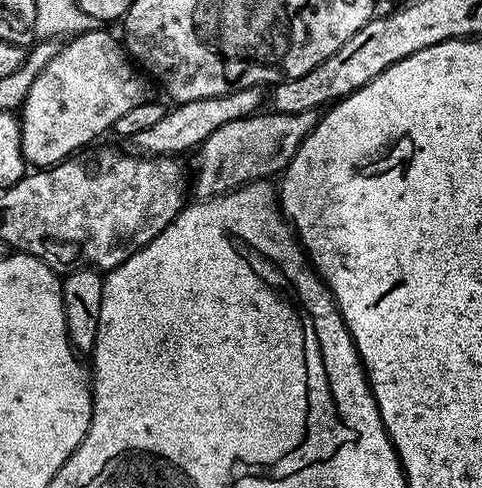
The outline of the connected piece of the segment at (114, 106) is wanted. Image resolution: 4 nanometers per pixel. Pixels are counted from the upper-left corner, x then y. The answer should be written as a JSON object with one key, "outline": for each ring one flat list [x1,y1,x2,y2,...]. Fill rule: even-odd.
{"outline":[[97,28,77,34,65,41,60,47,58,56,42,68,38,80,30,84,30,92,24,105,18,111,20,119,20,150,24,153,24,161,32,168,51,168,80,152,87,142,95,140,99,134,111,131,115,127,118,116,130,112,142,100,140,94,141,71,134,65,121,39,107,34,107,29]]}

